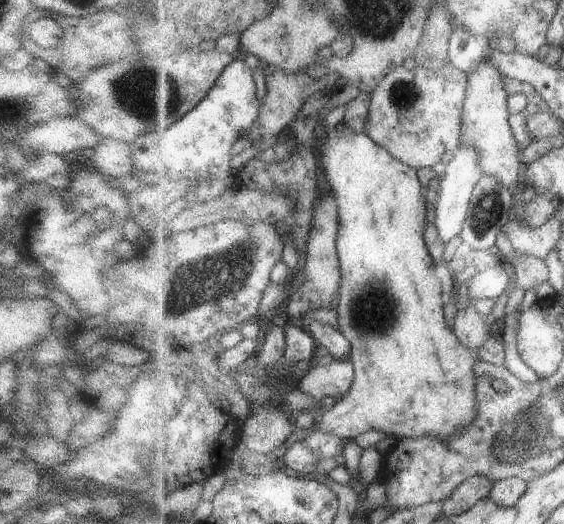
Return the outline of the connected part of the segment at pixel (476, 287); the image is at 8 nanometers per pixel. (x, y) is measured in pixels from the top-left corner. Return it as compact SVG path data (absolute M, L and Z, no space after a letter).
M508 263L503 267L487 269L485 273L477 273L471 281L471 297L474 300L501 297L512 285L513 275L515 275L515 269Z

